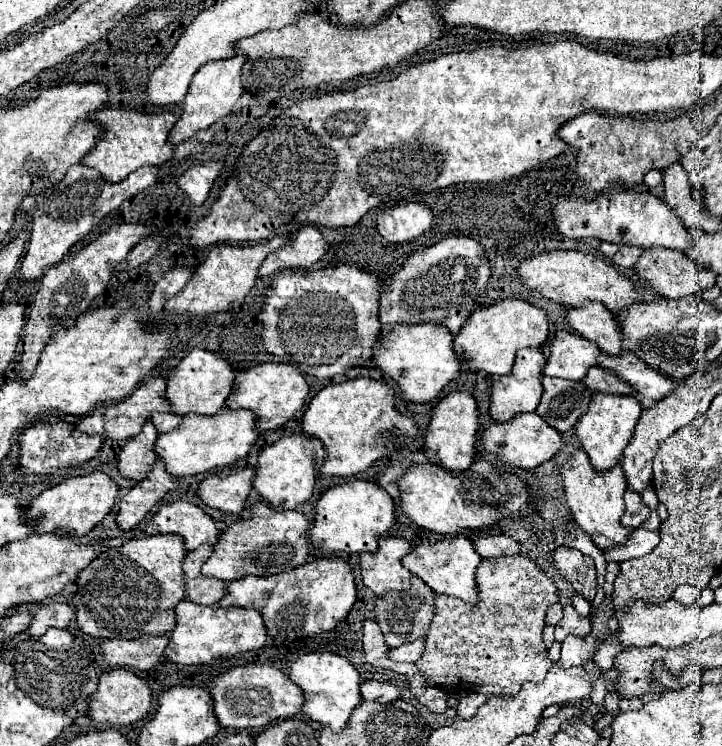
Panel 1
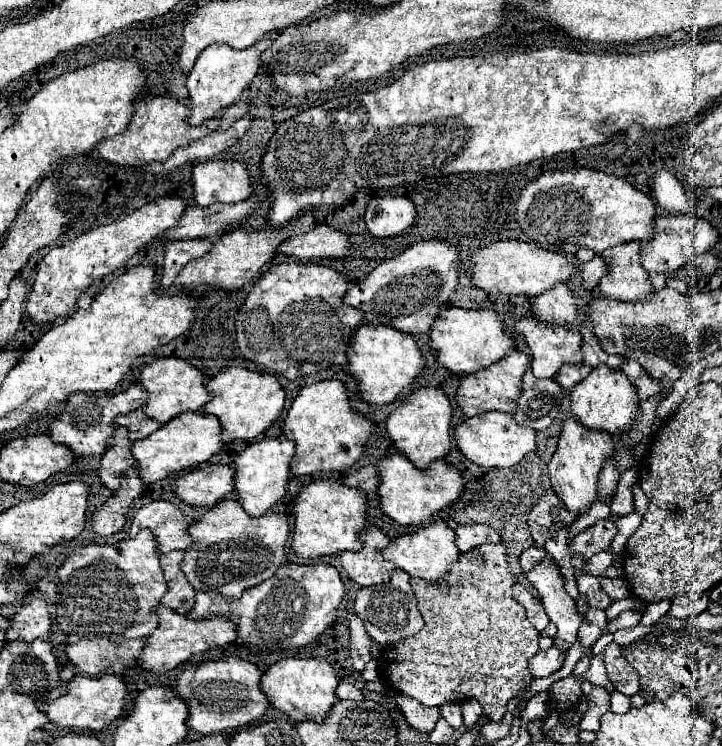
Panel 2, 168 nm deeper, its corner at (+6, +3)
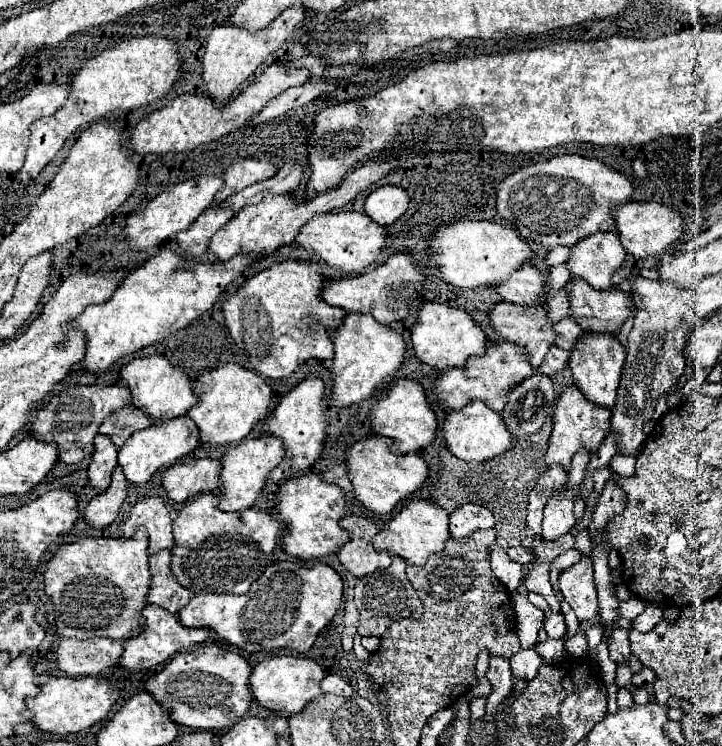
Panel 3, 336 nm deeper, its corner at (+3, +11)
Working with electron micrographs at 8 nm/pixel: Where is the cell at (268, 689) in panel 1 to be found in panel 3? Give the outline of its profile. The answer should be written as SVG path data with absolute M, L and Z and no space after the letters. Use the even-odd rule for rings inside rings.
M205 644L169 660L157 676L145 682L145 690L155 696L177 724L201 730L223 730L237 724L237 720L241 720L255 702L249 688L251 670L251 664L237 652Z

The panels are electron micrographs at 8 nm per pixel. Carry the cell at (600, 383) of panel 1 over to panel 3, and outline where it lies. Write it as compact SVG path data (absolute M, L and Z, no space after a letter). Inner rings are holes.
M553 346L553 348L549 348L549 352L547 352L547 356L545 356L545 360L537 372L553 376L553 374L561 372L567 366L567 362L569 362L569 352L561 350L559 346Z

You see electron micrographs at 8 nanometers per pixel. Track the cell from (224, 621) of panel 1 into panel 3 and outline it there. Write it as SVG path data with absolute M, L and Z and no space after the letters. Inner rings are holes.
M147 604L143 608L143 616L145 616L145 628L139 636L131 638L125 642L125 652L121 656L121 666L131 670L131 672L139 672L139 670L149 670L155 668L157 664L173 658L173 654L177 652L185 652L189 650L189 646L193 644L201 644L211 636L209 628L185 628L175 614L165 612L163 608L157 608L155 604Z

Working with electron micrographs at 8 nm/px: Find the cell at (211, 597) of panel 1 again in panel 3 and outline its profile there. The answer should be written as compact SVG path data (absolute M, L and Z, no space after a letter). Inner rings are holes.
M161 550L149 556L153 582L147 602L165 608L171 614L177 614L191 600L191 592L181 584L177 584L177 578L173 576L169 564L171 564L171 550Z

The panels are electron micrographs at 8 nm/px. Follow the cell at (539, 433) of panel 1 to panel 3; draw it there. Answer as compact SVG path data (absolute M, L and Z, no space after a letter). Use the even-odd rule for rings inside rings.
M481 400L469 402L465 408L451 412L447 416L447 420L443 422L443 430L445 430L445 440L447 440L449 452L461 460L479 460L479 462L491 460L495 456L509 452L509 448L513 448L513 444L517 444L517 436L513 436L509 432L509 428L505 428L501 414L491 410L489 406L481 404Z

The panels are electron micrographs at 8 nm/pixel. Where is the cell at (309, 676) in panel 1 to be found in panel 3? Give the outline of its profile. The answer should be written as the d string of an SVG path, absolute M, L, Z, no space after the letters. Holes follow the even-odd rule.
M275 656L259 662L251 674L251 690L255 700L275 712L295 714L301 712L311 700L321 696L321 680L325 678L325 670L311 658L299 656Z

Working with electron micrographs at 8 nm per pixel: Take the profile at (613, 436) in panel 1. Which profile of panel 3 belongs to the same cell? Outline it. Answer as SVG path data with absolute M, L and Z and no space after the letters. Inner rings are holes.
M587 332L585 338L581 338L577 342L575 350L571 352L569 368L573 372L573 384L589 402L593 402L595 406L603 406L603 408L611 410L615 400L617 400L617 386L621 380L623 360L625 360L625 350L615 336Z

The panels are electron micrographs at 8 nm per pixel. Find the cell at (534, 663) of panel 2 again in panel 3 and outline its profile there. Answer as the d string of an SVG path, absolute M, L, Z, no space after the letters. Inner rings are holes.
M535 646L531 648L525 648L525 650L519 650L513 658L511 658L511 664L513 664L513 678L535 678L537 676L537 670L539 666L543 664L543 658L541 654L535 650Z

